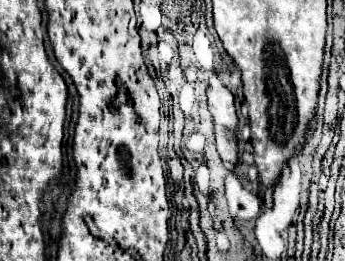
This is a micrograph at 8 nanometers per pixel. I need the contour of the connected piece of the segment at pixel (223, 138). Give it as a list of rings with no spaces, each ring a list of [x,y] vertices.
[[[216,127],[214,129],[214,137],[216,137],[216,149],[222,157],[222,161],[230,167],[236,165],[238,157],[236,157],[236,139],[234,139],[234,133],[230,133],[230,129],[222,129],[222,127]]]

